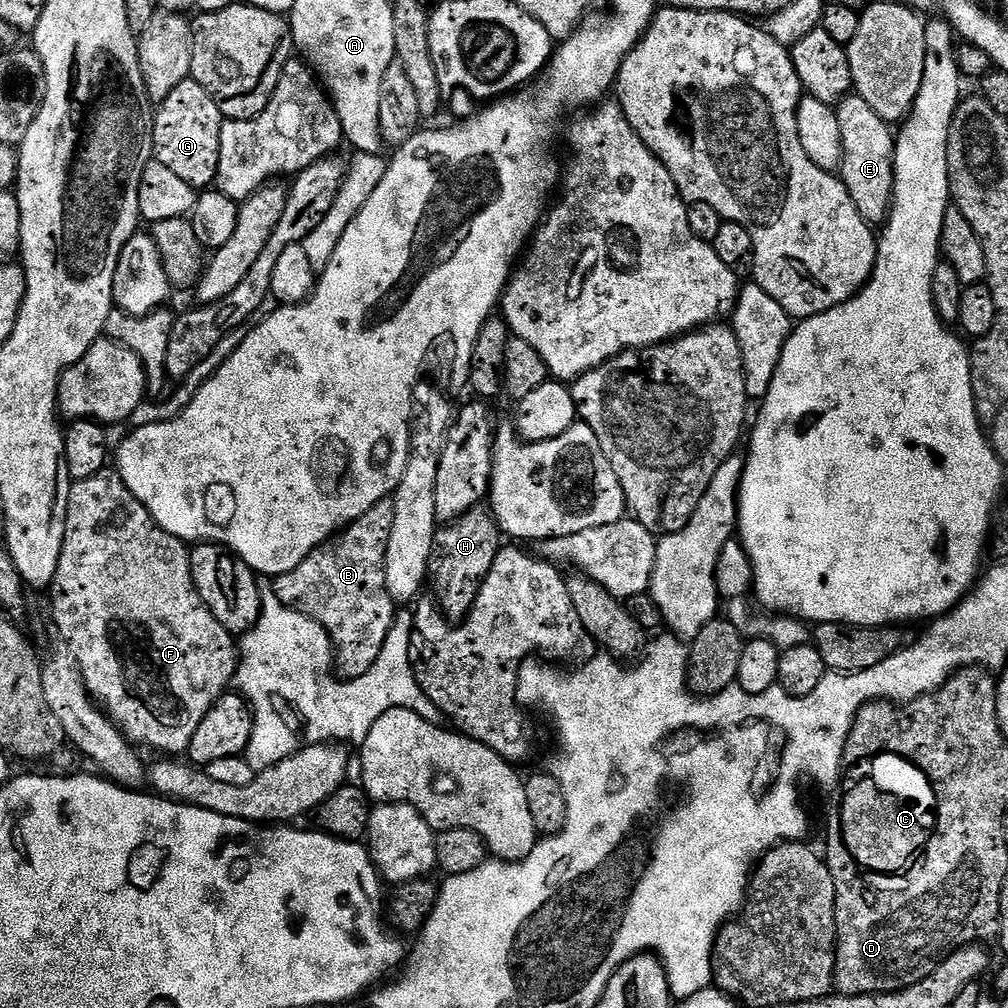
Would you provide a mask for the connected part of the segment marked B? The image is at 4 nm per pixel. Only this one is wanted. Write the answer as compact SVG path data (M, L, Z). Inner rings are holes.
M389 498L366 510L362 518L358 518L331 540L325 542L322 545L323 551L328 551L328 557L325 560L319 560L319 555L310 555L293 572L288 573L283 581L291 607L305 612L328 631L328 637L332 639L334 649L335 671L346 680L356 680L362 674L366 674L370 666L374 666L386 640L386 634L392 629L392 622L396 619L398 608L386 590L386 574L384 573L386 546L390 542L390 530L393 526L394 502Z

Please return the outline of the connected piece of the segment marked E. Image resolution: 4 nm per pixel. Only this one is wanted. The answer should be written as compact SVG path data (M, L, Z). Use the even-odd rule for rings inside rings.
M850 94L845 100L840 101L835 105L835 110L838 126L842 129L844 151L838 175L844 181L850 198L854 198L858 214L862 214L867 224L883 225L892 210L896 177L896 136L893 125L878 118L878 114L870 110L870 102L855 94Z

